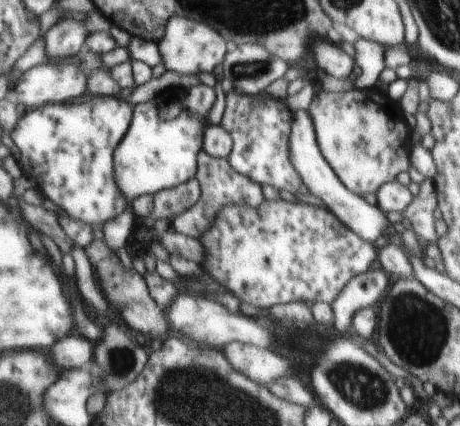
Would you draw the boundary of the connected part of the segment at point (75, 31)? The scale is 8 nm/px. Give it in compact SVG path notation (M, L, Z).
M75 16L59 20L44 33L44 61L51 58L67 61L70 56L74 57L83 47L89 33L85 29L85 23Z

